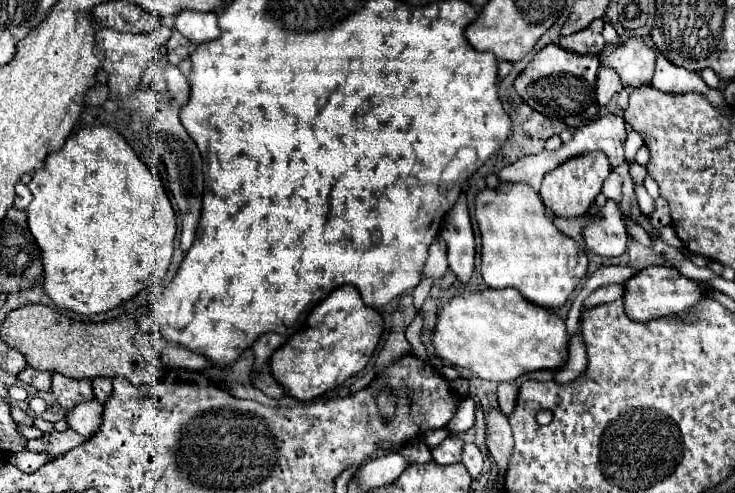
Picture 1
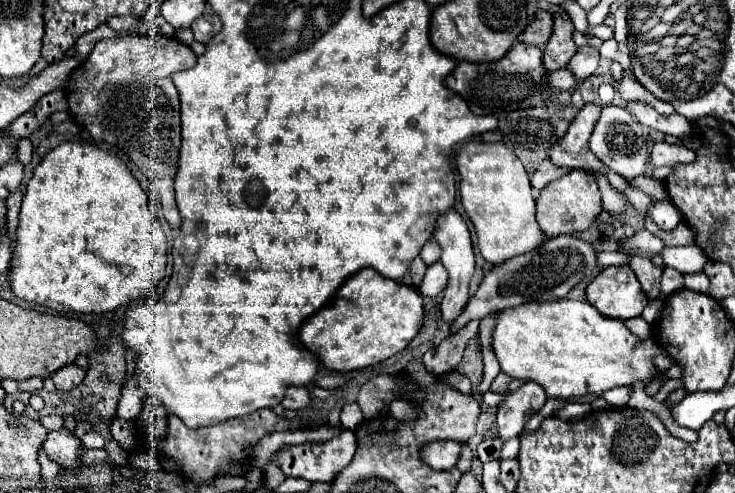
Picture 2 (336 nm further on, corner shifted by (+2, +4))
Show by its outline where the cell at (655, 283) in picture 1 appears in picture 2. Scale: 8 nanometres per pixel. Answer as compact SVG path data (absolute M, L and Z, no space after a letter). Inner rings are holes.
M630 266L602 268L586 286L586 300L608 318L628 320L640 316L648 298L644 296Z

